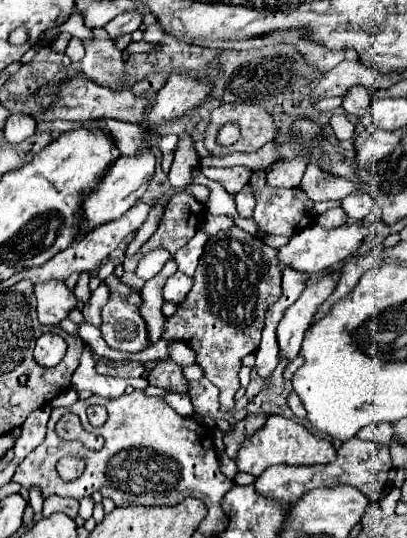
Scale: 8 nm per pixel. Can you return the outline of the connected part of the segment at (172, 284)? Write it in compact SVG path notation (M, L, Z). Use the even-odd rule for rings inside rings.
M176 271L164 285L164 299L172 301L172 303L180 303L180 301L184 301L184 297L188 295L190 289L192 289L192 277Z

